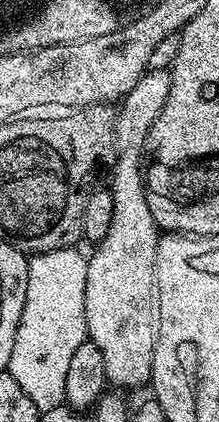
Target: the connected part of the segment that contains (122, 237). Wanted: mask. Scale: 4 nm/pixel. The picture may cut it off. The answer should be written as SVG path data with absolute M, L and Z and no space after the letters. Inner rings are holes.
M148 69L119 103L116 110L118 149L116 161L110 167L113 216L104 238L95 243L93 250L96 251L90 254L86 268L88 338L102 354L107 385L124 392L151 383L154 348L160 335L156 246L161 235L150 212L150 204L146 204L142 159L146 154L150 128L162 104L166 104L166 96L170 96L171 79L171 69Z

